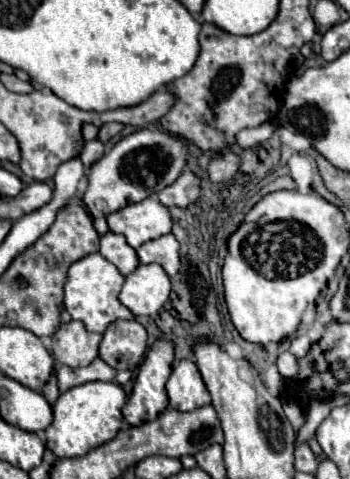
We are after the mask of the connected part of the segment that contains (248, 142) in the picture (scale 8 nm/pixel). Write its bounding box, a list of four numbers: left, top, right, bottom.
[236,122,274,148]

